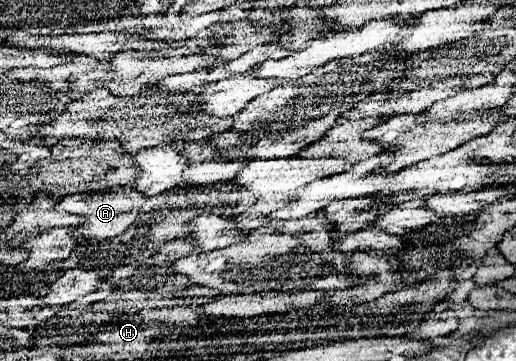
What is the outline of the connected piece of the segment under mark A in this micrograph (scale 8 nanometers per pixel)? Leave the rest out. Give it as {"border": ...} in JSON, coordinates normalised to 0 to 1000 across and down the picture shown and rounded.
{"border":[[[223,518],[207,532],[145,535],[145,540],[126,540],[110,551],[110,579],[130,584],[130,590],[149,590],[161,601],[161,623],[141,629],[145,645],[138,657],[169,657],[169,662],[188,662],[203,668],[211,657],[223,657],[238,645],[246,629],[252,629],[269,593],[271,573],[281,560],[279,543],[264,524],[246,518]]]}

